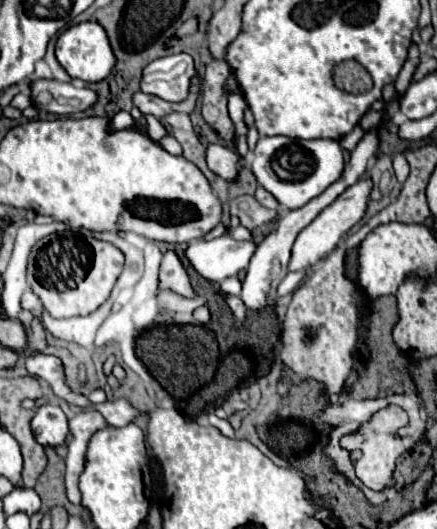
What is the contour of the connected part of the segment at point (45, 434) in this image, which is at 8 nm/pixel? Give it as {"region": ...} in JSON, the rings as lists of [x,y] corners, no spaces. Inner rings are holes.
{"region":[[[43,404],[37,408],[33,420],[31,420],[33,436],[41,446],[61,446],[67,438],[67,416],[65,412],[55,404]]]}

